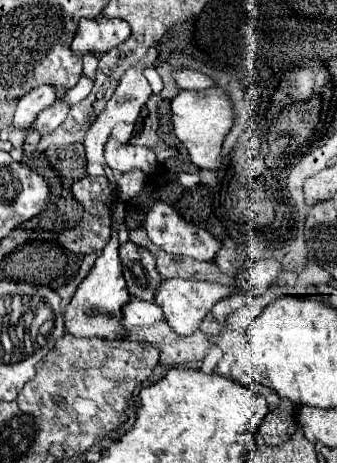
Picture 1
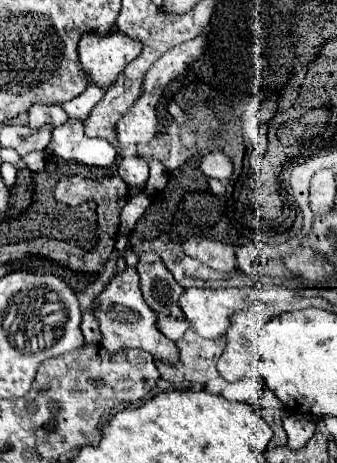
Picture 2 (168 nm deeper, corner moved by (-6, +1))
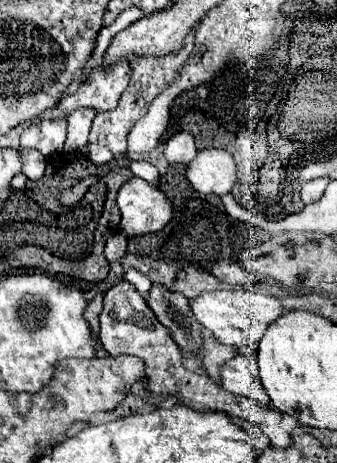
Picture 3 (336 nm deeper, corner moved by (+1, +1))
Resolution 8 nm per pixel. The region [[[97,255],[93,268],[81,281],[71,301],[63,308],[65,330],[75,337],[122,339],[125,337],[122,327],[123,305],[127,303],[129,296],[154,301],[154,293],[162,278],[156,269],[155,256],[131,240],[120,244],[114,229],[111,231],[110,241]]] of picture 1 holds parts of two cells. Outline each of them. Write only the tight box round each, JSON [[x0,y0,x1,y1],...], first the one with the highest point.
[[63,229,129,339],[118,240,162,301]]

